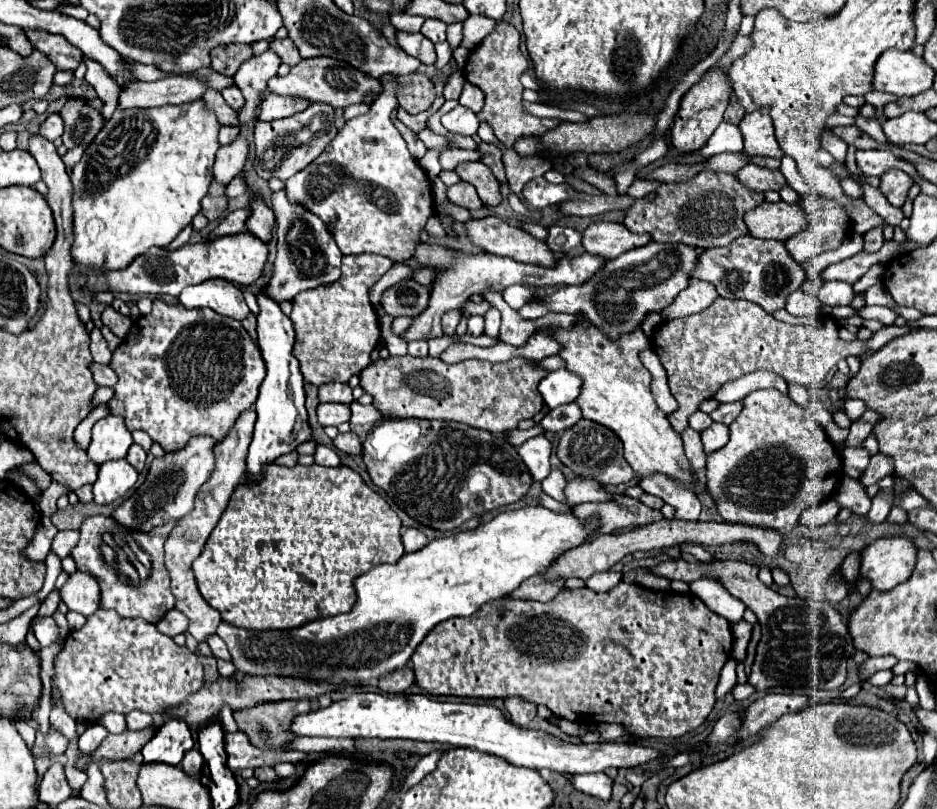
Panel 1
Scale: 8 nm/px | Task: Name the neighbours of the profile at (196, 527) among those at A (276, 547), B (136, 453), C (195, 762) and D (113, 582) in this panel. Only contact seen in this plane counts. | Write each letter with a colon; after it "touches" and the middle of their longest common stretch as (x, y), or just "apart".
A: touches (201, 553)
B: apart
C: apart
D: touches (166, 566)

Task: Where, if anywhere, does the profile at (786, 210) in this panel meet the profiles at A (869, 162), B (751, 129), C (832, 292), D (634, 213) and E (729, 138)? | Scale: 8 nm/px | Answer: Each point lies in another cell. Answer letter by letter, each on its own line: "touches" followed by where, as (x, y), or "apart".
A: apart
B: apart
C: apart
D: touches (746, 212)
E: apart

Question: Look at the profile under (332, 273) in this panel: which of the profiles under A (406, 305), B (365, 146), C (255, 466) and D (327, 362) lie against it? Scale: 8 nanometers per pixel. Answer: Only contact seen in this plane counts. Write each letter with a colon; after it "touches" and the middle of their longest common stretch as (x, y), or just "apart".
A: apart
B: touches (318, 217)
C: touches (271, 297)
D: touches (322, 284)

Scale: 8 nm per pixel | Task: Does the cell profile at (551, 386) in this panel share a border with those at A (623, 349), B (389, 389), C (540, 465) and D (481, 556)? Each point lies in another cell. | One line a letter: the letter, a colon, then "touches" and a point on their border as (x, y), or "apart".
A: touches (580, 379)
B: touches (539, 390)
C: apart
D: apart

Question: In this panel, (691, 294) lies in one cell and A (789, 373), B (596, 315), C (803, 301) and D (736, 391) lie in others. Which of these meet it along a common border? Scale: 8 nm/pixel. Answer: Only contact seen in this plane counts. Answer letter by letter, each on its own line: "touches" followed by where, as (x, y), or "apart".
A: touches (690, 314)
B: touches (675, 297)
C: apart
D: apart

